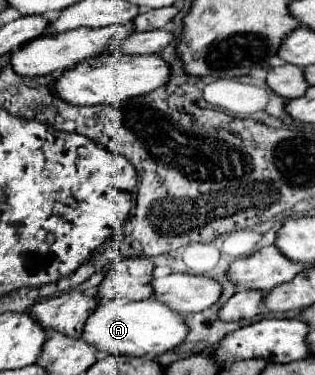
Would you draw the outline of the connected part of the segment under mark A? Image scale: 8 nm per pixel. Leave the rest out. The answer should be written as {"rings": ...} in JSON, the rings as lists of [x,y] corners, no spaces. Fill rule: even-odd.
{"rings":[[[155,298],[119,304],[115,300],[101,302],[95,312],[87,318],[81,340],[95,346],[103,354],[117,356],[149,356],[157,358],[159,354],[179,346],[187,336],[187,324],[181,314],[175,314],[171,308],[163,306]]]}

